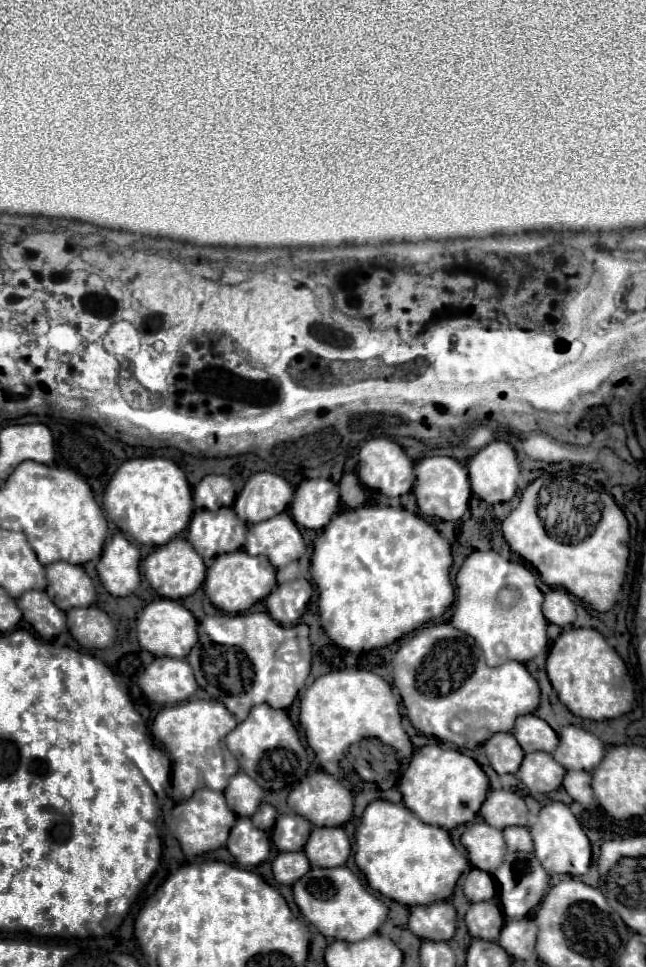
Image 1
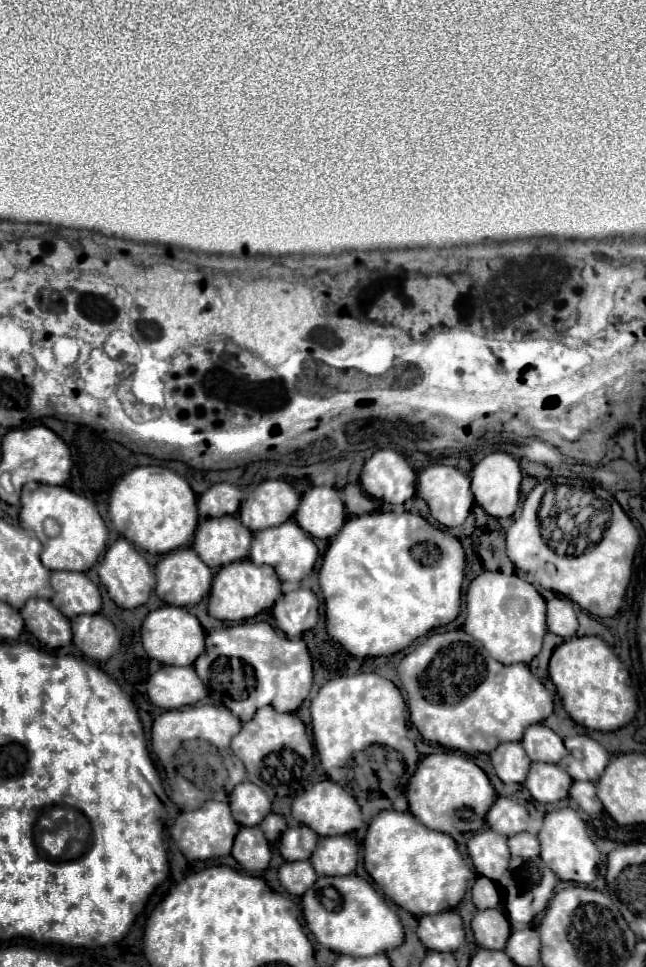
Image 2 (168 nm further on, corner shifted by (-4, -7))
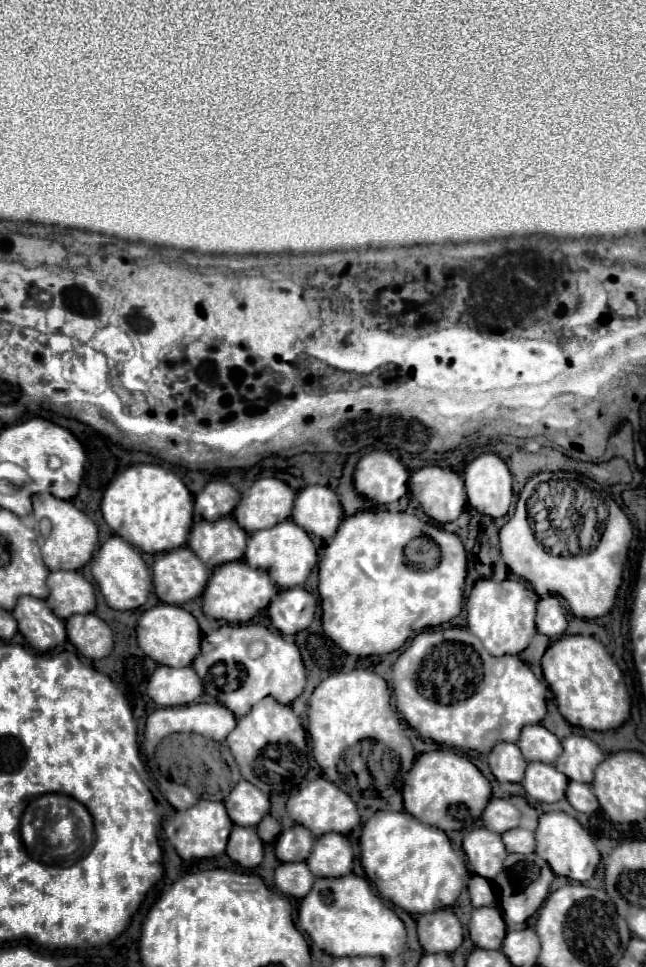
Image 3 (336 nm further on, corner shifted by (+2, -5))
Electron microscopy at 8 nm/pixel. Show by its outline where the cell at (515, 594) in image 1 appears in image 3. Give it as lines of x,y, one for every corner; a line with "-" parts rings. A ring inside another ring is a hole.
479,579
471,595
467,599
467,629
481,639
485,649
495,655
519,655
525,651
537,633
535,629
535,595
515,579
493,581
493,579

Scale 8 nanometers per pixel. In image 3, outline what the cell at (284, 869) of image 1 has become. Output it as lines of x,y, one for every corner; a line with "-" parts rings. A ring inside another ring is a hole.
281,863
275,869
275,885
281,893
301,899
305,893
309,893
313,875
305,863

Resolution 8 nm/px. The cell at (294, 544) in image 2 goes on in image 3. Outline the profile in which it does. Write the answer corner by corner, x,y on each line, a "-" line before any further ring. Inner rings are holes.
285,519
283,523
277,523
271,529
261,529
257,533
249,535
245,561
257,569
269,571
269,575
273,577
273,581
279,587
289,589
289,587
305,583
313,565
317,563
317,549
313,545
311,537
299,525
293,525
291,519

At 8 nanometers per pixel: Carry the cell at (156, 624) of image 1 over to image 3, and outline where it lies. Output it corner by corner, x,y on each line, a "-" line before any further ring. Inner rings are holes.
159,603
141,615
141,619
137,623
137,643
139,643
139,649
145,655
149,655
153,661
157,661
159,665
187,667
193,663
193,657
197,657
197,653
199,653
201,629
195,621
195,617
189,611
185,611
183,607

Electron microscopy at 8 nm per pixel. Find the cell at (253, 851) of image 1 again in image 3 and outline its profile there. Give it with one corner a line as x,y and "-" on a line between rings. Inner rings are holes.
233,827
229,835
227,855
245,869
253,869
263,861
263,843
255,827

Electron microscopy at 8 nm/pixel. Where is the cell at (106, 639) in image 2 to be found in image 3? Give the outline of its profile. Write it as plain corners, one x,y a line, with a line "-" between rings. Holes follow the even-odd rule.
95,613
69,617
67,639
87,659
103,659
113,649
113,633
109,625

